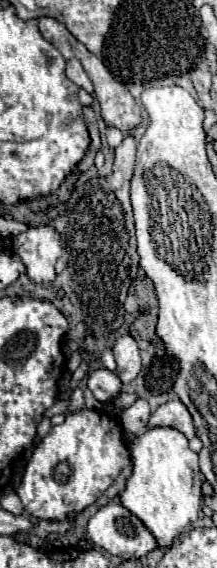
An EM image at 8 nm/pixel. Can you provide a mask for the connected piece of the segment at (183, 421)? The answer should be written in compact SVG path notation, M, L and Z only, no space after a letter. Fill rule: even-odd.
M171 399L167 403L163 403L149 419L147 427L175 427L179 429L187 439L195 437L195 427L193 427L193 419L189 415L189 409L179 401L179 399Z

